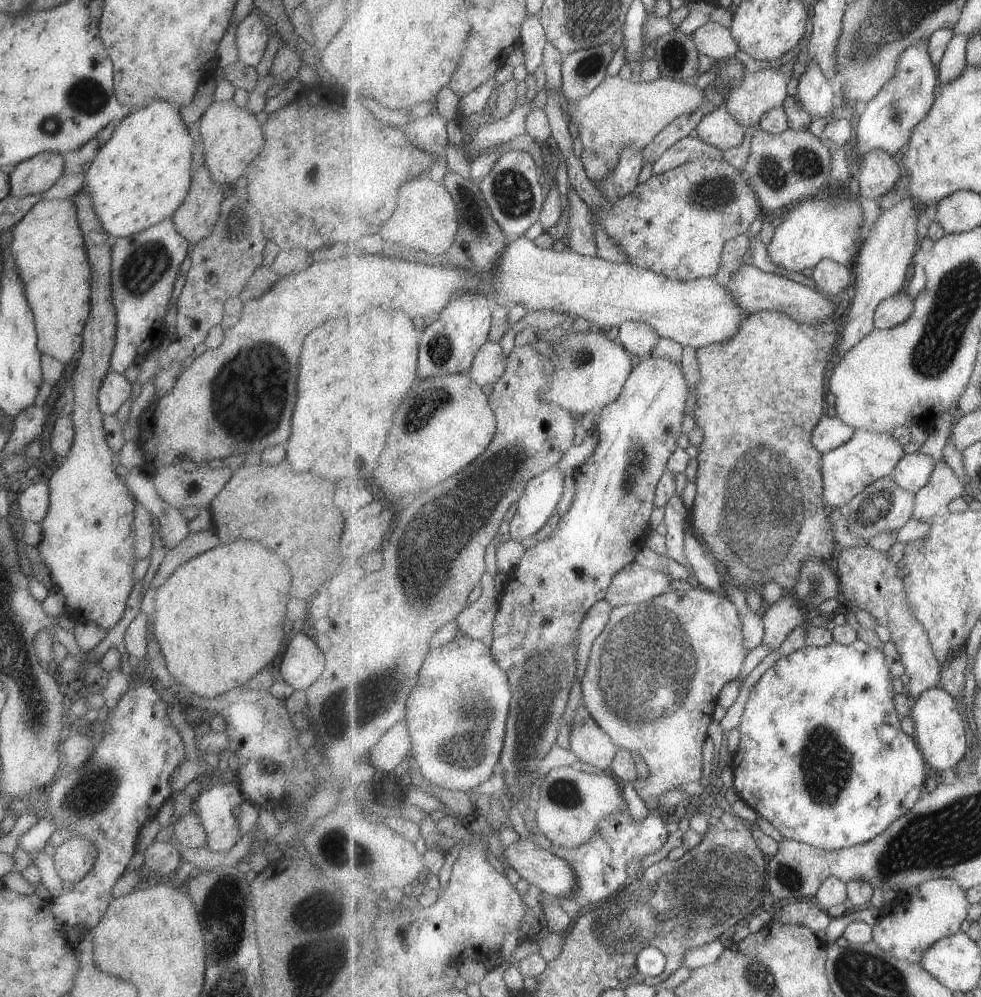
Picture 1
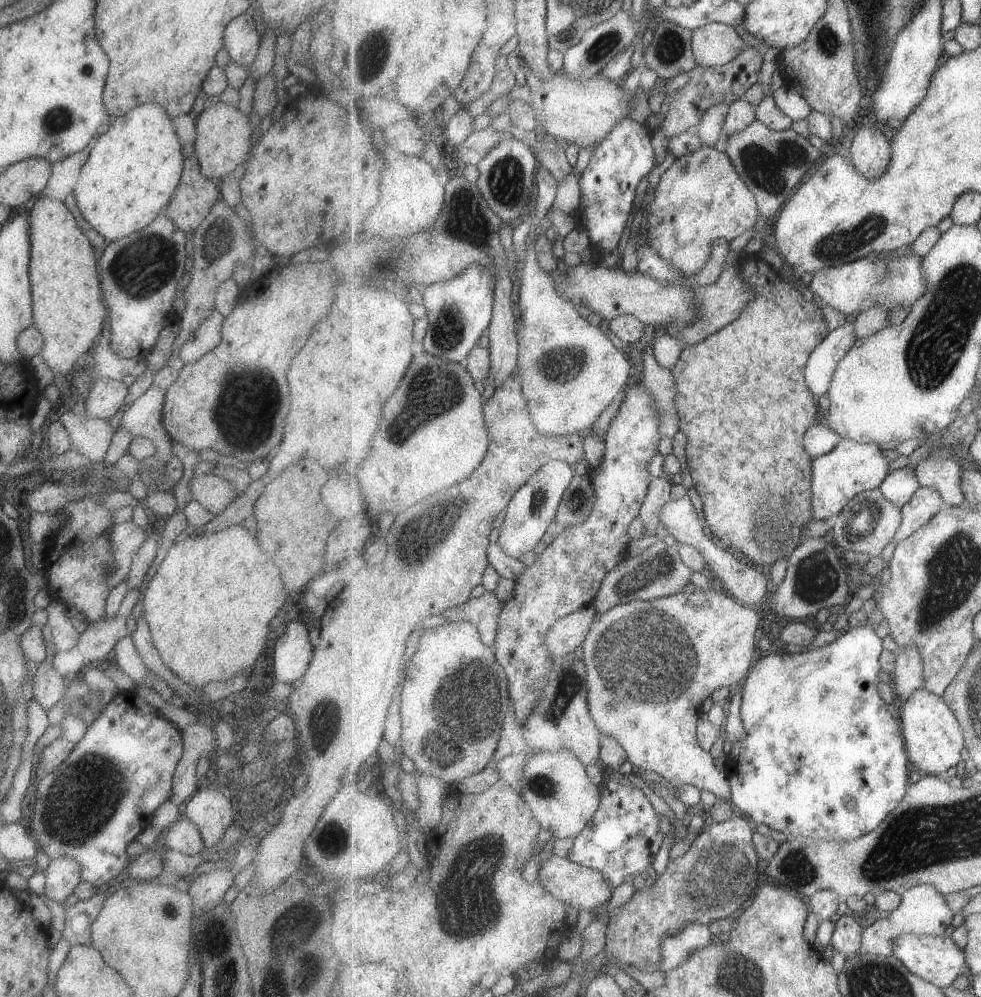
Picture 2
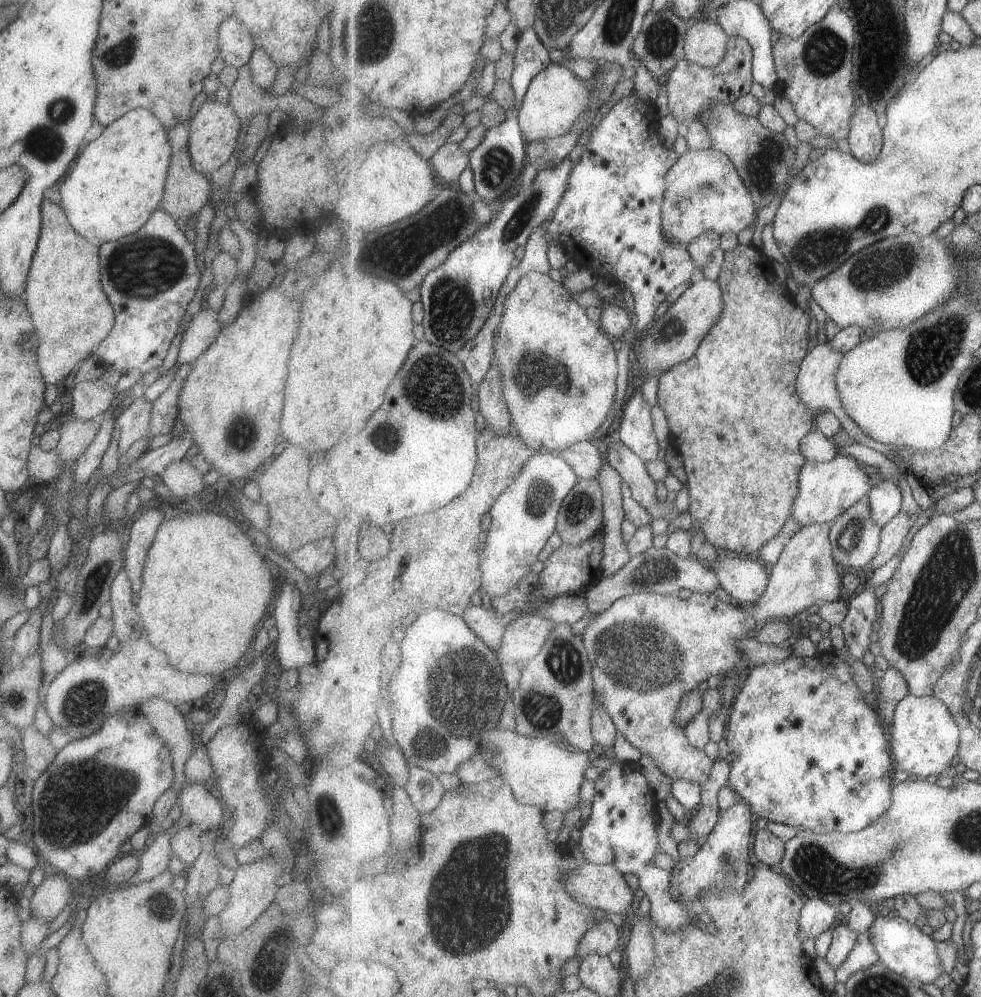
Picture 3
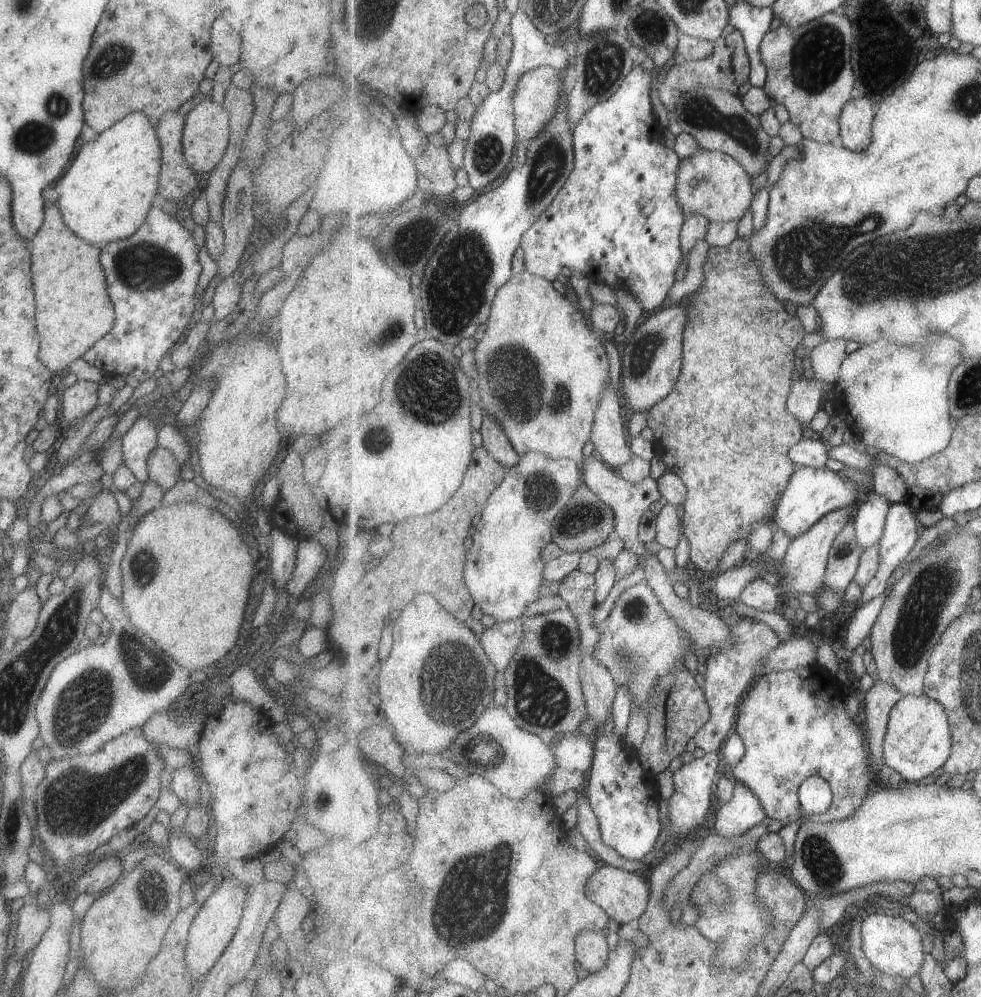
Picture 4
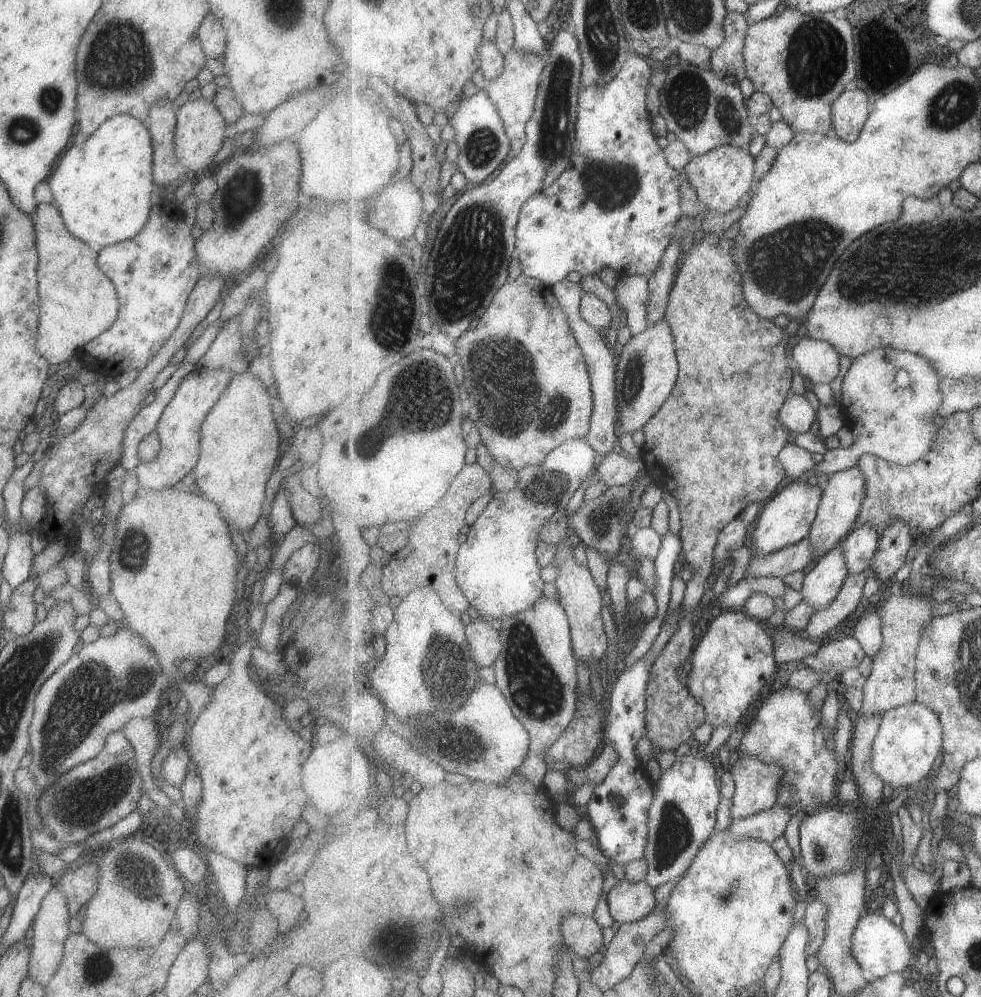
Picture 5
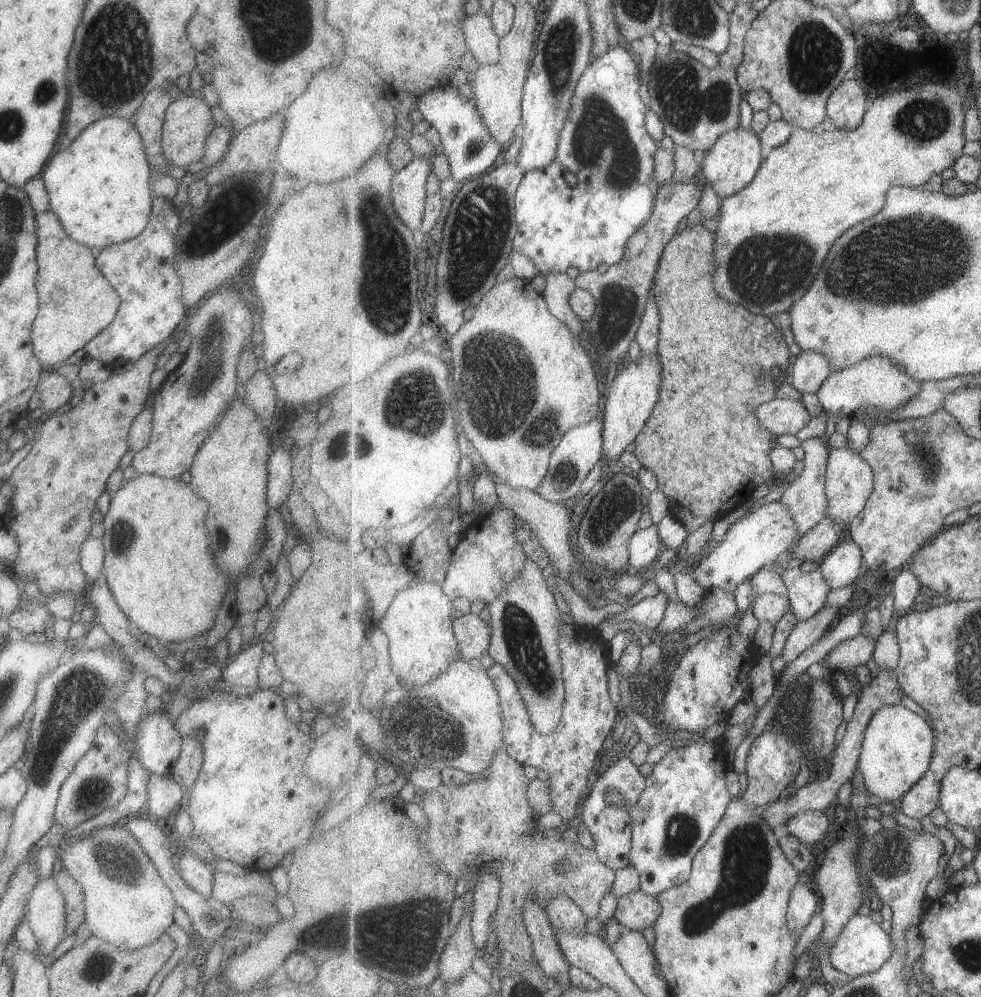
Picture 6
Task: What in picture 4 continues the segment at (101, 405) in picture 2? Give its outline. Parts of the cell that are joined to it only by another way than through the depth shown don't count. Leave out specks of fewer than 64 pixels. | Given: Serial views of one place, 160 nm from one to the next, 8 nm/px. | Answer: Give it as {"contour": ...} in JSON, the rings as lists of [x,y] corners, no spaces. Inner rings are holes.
{"contour":[[[75,381],[61,394],[61,414],[67,422],[75,422],[97,406],[97,386],[91,381]]]}

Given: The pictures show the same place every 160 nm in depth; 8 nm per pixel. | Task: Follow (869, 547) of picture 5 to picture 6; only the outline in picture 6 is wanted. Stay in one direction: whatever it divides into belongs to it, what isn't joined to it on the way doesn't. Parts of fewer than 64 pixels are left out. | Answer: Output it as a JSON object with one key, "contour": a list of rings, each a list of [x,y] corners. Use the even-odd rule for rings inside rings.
{"contour":[[[843,539],[835,550],[821,560],[819,567],[831,588],[843,588],[855,582],[863,566],[862,548],[853,539]]]}

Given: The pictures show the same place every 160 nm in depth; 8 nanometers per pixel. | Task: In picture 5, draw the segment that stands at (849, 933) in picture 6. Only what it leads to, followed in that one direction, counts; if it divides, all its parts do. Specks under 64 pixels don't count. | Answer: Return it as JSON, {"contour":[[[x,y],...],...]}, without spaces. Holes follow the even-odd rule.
{"contour":[[[877,909],[866,911],[853,935],[852,951],[857,962],[869,978],[883,978],[891,973],[907,973],[911,964],[911,940],[902,925],[893,924]]]}

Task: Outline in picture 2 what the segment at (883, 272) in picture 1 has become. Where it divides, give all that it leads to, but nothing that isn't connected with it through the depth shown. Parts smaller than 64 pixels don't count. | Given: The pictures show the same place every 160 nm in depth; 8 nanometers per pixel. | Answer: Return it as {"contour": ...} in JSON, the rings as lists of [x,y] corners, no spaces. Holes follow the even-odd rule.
{"contour":[[[853,319],[846,320],[829,333],[829,336],[816,348],[806,366],[806,380],[811,392],[818,398],[827,395],[831,388],[837,364],[855,346],[856,324]]]}

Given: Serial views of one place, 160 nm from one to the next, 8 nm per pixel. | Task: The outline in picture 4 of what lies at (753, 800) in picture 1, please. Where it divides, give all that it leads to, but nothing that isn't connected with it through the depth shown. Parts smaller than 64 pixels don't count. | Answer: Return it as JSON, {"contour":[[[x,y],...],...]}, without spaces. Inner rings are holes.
{"contour":[[[893,503],[886,527],[880,540],[880,569],[873,580],[863,588],[861,599],[857,602],[855,611],[865,607],[875,597],[881,596],[889,586],[889,581],[895,569],[907,558],[913,550],[915,542],[921,534],[921,524],[911,512],[907,503]],[[813,664],[806,666],[805,668],[798,668],[794,671],[766,672],[766,674],[763,674],[763,676],[755,680],[751,690],[744,696],[739,707],[739,714],[736,717],[735,732],[743,737],[746,753],[743,760],[741,760],[737,766],[732,768],[732,774],[736,781],[745,784],[747,788],[751,788],[751,790],[759,797],[759,800],[763,803],[767,817],[783,820],[786,824],[798,822],[800,825],[807,822],[832,823],[835,821],[842,821],[852,817],[863,806],[863,803],[866,802],[866,798],[871,794],[871,791],[879,786],[873,764],[871,764],[869,760],[870,746],[867,742],[866,728],[863,725],[857,724],[857,722],[847,714],[847,706],[845,706],[846,693],[842,693],[842,691],[844,691],[844,686],[835,676],[827,675],[827,673],[823,671],[823,668],[818,664]],[[812,776],[820,776],[829,781],[829,784],[832,786],[834,799],[829,810],[826,810],[824,813],[809,815],[806,818],[807,822],[804,822],[804,810],[800,801],[800,786],[807,778]]]}

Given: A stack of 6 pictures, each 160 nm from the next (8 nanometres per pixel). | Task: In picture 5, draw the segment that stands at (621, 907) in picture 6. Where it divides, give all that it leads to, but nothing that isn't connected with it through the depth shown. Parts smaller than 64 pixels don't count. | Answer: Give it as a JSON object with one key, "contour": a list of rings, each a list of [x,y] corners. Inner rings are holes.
{"contour":[[[623,879],[617,881],[615,886],[606,894],[607,902],[603,906],[604,917],[614,919],[621,925],[623,923],[631,924],[640,921],[649,916],[657,908],[657,898],[653,887],[646,881],[630,881]]]}

